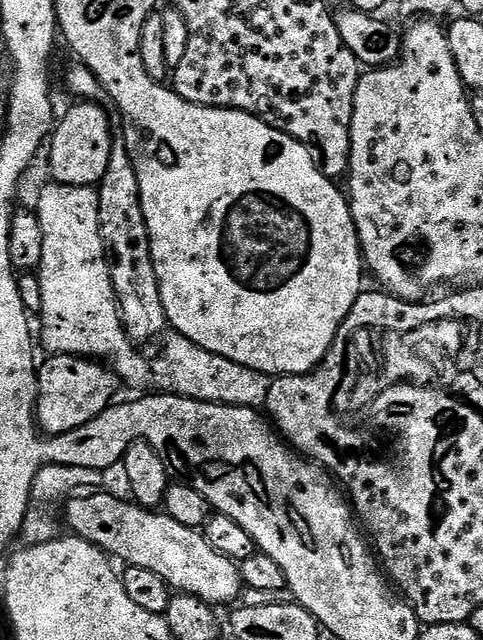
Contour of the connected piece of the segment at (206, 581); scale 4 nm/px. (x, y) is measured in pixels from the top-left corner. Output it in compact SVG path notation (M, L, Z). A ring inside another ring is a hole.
M88 492L83 495L85 498L72 496L67 499L62 518L65 523L68 521L72 529L69 531L75 537L93 542L113 559L121 558L124 566L150 568L150 572L162 576L173 591L201 598L214 608L237 601L235 598L242 591L239 565L222 556L222 552L214 552L200 530L178 524L169 514L137 506L127 497L115 498L102 493Z

